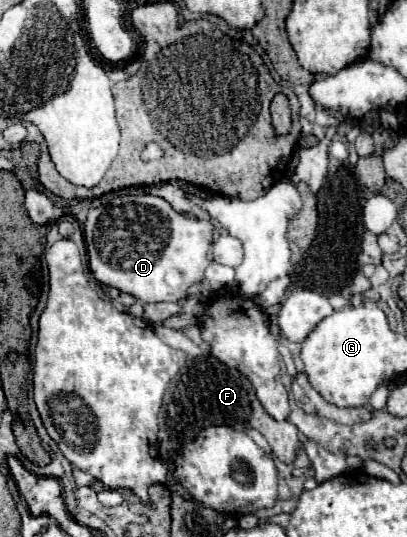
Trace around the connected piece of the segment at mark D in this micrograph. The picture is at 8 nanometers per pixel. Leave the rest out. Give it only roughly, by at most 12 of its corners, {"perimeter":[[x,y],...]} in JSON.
{"perimeter":[[157,195],[87,213],[101,285],[179,303],[205,277],[213,225]]}

